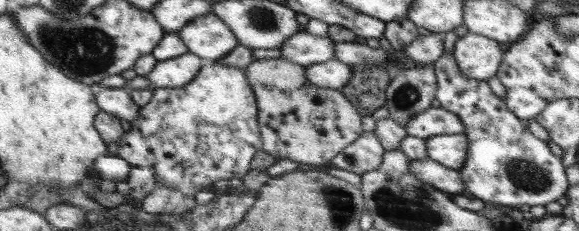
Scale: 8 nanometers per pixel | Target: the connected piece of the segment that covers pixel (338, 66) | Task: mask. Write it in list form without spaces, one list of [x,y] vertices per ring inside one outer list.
[[[334,58],[324,63],[310,65],[306,75],[309,82],[318,87],[339,90],[352,79],[352,66]]]

